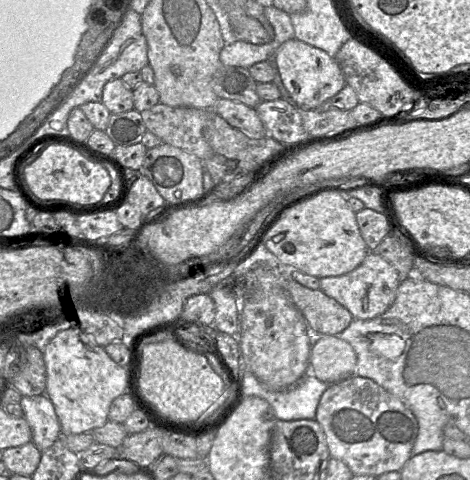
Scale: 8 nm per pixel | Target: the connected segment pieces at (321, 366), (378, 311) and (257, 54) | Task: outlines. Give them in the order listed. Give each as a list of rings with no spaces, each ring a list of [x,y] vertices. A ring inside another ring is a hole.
[[[314,335],[309,372],[328,385],[354,375],[357,357],[352,346],[334,335]]]
[[[370,251],[353,271],[320,279],[320,290],[349,310],[354,319],[369,320],[382,315],[395,301],[401,282],[397,269],[376,252]]]
[[[244,40],[226,44],[220,53],[220,61],[223,65],[249,68],[252,65],[272,60],[279,46],[273,46],[271,42],[266,44],[252,44]]]

